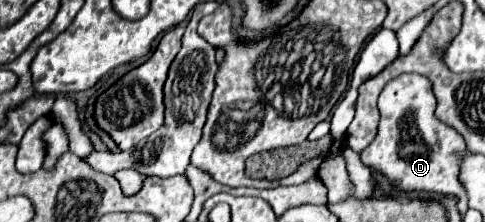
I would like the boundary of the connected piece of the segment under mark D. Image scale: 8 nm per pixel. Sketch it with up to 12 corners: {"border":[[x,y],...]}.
{"border":[[431,82],[379,96],[361,152],[399,190],[465,196],[463,136],[435,116]]}

